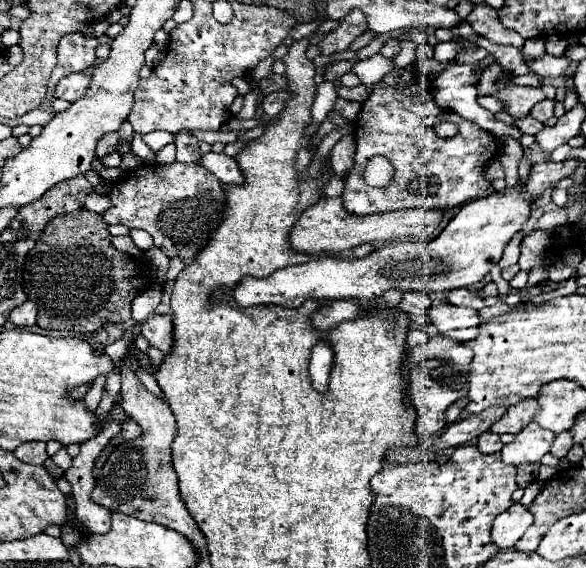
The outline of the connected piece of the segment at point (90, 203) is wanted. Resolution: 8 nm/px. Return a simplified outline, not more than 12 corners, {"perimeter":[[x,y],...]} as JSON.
{"perimeter":[[95,193],[87,197],[85,209],[93,213],[105,213],[111,207],[111,199],[97,197]]}

